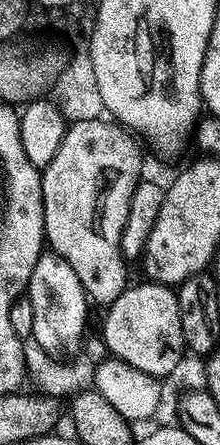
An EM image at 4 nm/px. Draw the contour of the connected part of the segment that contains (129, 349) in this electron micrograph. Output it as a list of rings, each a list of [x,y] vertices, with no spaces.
[[[143,281],[135,287],[124,288],[113,303],[107,308],[108,316],[104,319],[104,343],[109,347],[115,358],[126,361],[126,365],[134,365],[134,369],[142,369],[142,373],[165,377],[180,363],[180,358],[186,355],[182,321],[178,313],[178,297],[171,286],[155,281]]]

